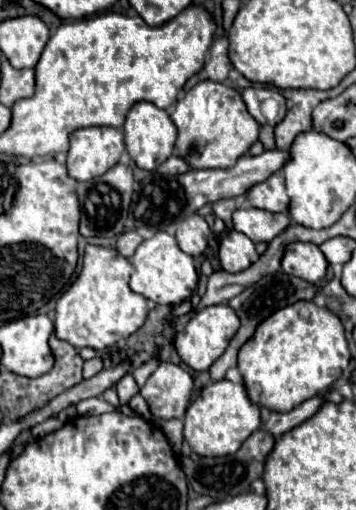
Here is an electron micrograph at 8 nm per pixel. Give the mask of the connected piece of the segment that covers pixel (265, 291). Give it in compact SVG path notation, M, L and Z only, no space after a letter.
M276 275L276 277L272 277L266 285L254 289L254 293L248 297L248 301L242 305L242 309L240 309L240 313L238 313L238 317L240 317L240 329L238 329L236 337L230 341L230 345L228 345L228 349L224 351L224 355L220 357L220 361L216 361L216 365L212 365L212 369L210 369L212 381L224 379L226 369L230 369L230 367L236 365L238 349L244 345L244 341L248 341L248 339L252 337L252 333L254 333L254 329L256 329L256 325L258 325L260 321L264 321L264 319L266 319L268 315L272 315L276 309L282 309L282 307L286 307L286 305L292 305L292 303L296 303L296 301L300 301L300 299L306 299L306 301L314 299L314 295L318 293L318 289L320 289L320 287L318 287L316 283L306 283L306 281L298 281L298 279L286 281L286 275Z

